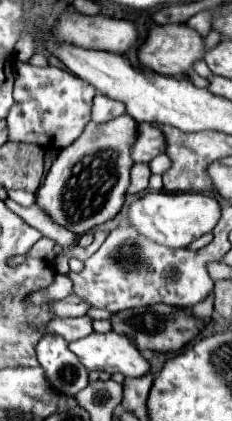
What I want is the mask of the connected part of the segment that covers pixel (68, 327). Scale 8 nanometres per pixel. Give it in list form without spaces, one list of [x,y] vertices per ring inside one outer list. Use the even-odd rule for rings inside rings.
[[[82,315],[82,317],[76,317],[76,319],[70,319],[70,317],[56,317],[54,321],[48,323],[48,327],[44,327],[44,333],[46,335],[52,335],[52,333],[58,333],[62,335],[68,343],[76,341],[76,339],[82,339],[86,335],[90,335],[94,329],[92,329],[92,319],[88,315]]]

